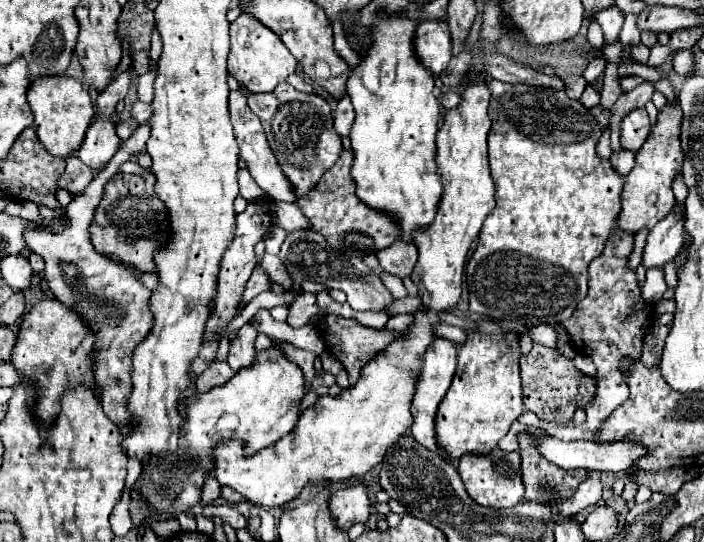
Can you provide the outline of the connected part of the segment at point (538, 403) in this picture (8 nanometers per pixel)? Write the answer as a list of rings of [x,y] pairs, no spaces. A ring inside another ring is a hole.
[[[525,354],[519,360],[521,386],[523,386],[523,406],[525,410],[535,412],[541,420],[567,424],[573,418],[577,408],[585,408],[597,392],[595,376],[579,372],[571,360],[561,354]]]

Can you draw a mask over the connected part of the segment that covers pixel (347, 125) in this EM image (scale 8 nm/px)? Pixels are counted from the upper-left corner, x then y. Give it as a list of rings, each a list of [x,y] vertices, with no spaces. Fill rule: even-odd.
[[[345,96],[345,100],[341,100],[341,102],[337,104],[337,110],[335,110],[335,132],[337,132],[339,136],[349,136],[351,126],[353,126],[353,120],[355,120],[353,104],[351,104],[351,100]]]

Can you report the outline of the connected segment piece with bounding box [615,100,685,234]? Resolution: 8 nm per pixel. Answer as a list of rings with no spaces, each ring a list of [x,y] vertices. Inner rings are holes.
[[[667,102],[657,112],[657,122],[651,128],[647,142],[635,154],[635,166],[625,176],[625,190],[621,192],[621,212],[617,216],[617,228],[629,234],[637,234],[639,230],[651,230],[659,220],[663,220],[675,206],[675,196],[671,190],[673,180],[681,172],[681,164],[685,152],[681,148],[681,106],[679,102]]]

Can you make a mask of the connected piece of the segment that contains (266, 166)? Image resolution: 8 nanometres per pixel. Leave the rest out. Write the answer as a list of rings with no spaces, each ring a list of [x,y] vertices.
[[[235,90],[229,94],[229,112],[231,112],[231,124],[233,124],[233,130],[235,130],[235,140],[239,144],[239,156],[241,160],[245,162],[249,174],[253,176],[253,180],[273,198],[273,200],[281,200],[281,202],[295,202],[295,192],[293,192],[293,186],[289,184],[289,180],[285,178],[285,174],[281,172],[281,168],[277,166],[277,160],[267,144],[267,138],[265,138],[265,132],[257,120],[257,116],[249,110],[247,106],[247,98],[243,92]]]

